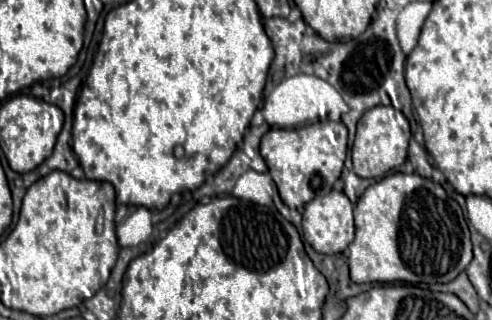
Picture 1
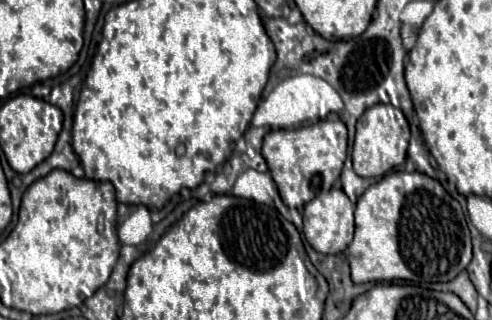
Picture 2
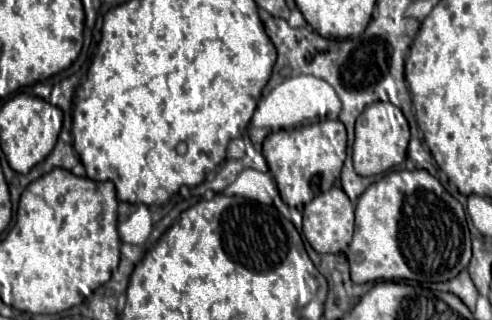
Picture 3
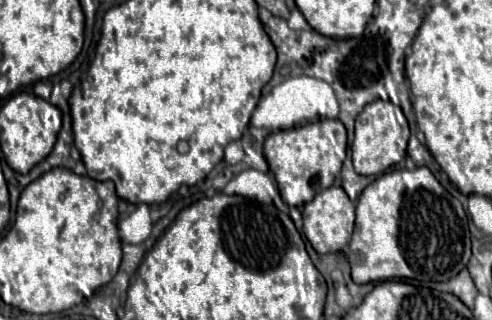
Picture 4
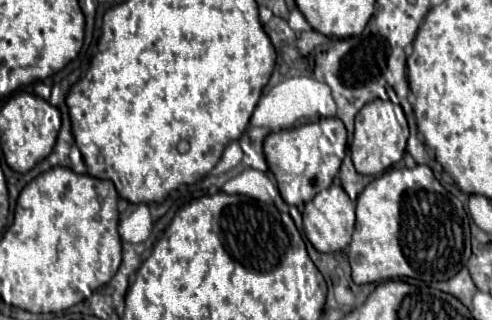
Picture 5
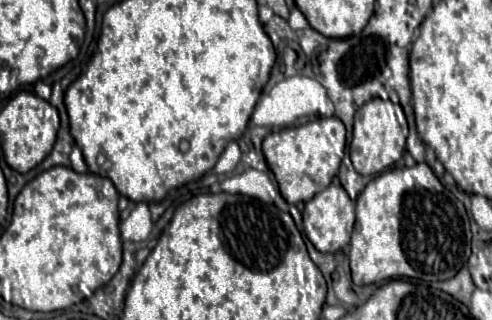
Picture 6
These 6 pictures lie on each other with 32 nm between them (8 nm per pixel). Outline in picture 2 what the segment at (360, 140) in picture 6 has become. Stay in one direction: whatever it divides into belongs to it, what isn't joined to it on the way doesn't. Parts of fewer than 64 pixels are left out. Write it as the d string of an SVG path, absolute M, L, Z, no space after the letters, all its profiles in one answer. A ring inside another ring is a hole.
M376 104L368 108L356 124L356 140L352 146L354 172L364 178L378 178L388 170L404 164L410 137L409 124L400 109L392 104Z

